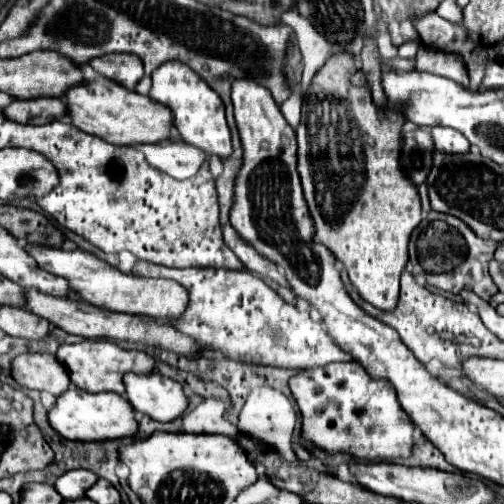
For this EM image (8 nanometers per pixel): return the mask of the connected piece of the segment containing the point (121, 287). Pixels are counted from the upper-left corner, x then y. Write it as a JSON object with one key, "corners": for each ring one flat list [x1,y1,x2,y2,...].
{"corners":[[30,244,26,246,26,252,38,262,42,270,68,280,70,292,76,298,82,298,84,302,90,302,94,306,100,306,112,312,142,314,142,316,166,320,166,318,178,318,188,304,186,288,174,284,174,280,140,280,138,276,124,274,118,268,112,268,104,260,82,250,66,250,66,248,56,248,56,246]]}

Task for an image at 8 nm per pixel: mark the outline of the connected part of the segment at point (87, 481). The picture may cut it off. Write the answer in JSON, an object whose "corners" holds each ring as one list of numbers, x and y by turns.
{"corners":[[68,470,64,472,54,488,58,490,58,494,64,498,64,500,70,500,70,498,80,498,84,496,84,492,96,482,98,478,94,476,94,472,90,470]]}

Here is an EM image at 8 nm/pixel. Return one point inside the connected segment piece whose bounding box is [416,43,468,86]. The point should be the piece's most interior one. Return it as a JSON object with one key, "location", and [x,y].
{"location":[444,64]}

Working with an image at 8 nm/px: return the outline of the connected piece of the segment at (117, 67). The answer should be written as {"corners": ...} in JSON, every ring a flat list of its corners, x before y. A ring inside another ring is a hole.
{"corners":[[106,54,106,56,98,56,98,58,90,60,90,66,98,74,120,82,128,90,134,90,136,82,144,76,142,60,138,56,134,56,134,54]]}

